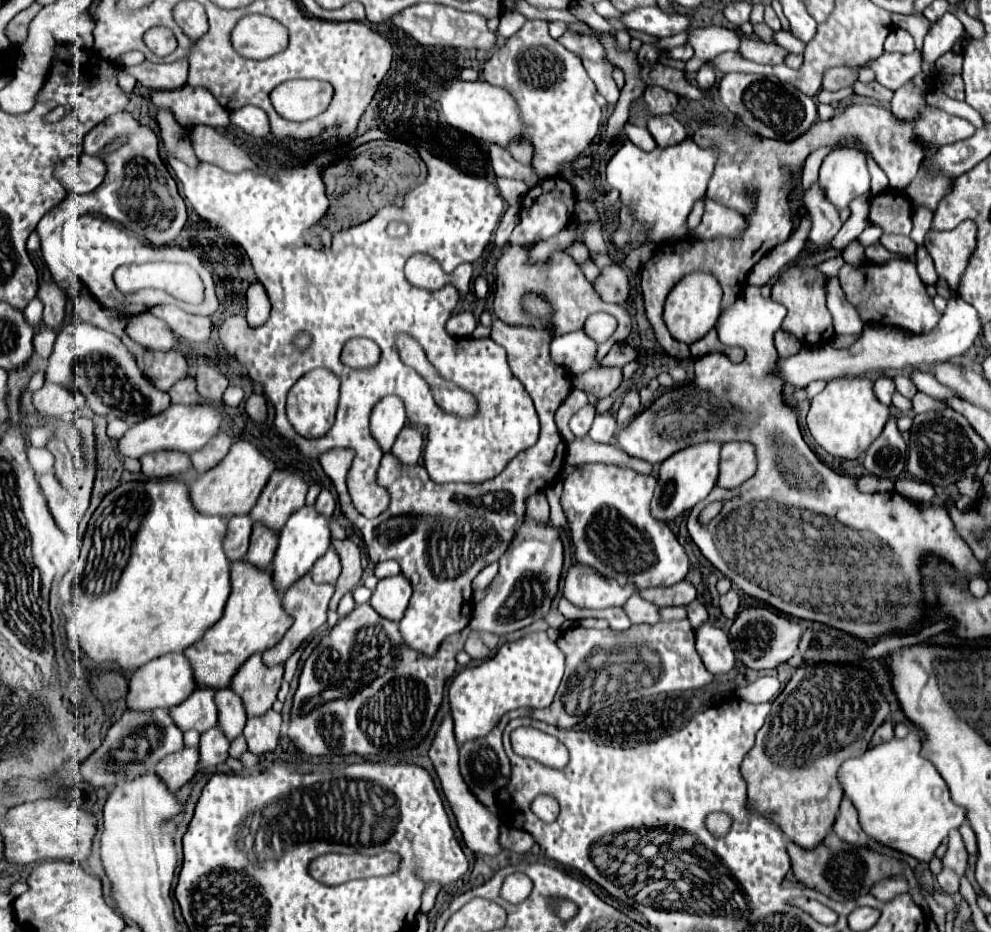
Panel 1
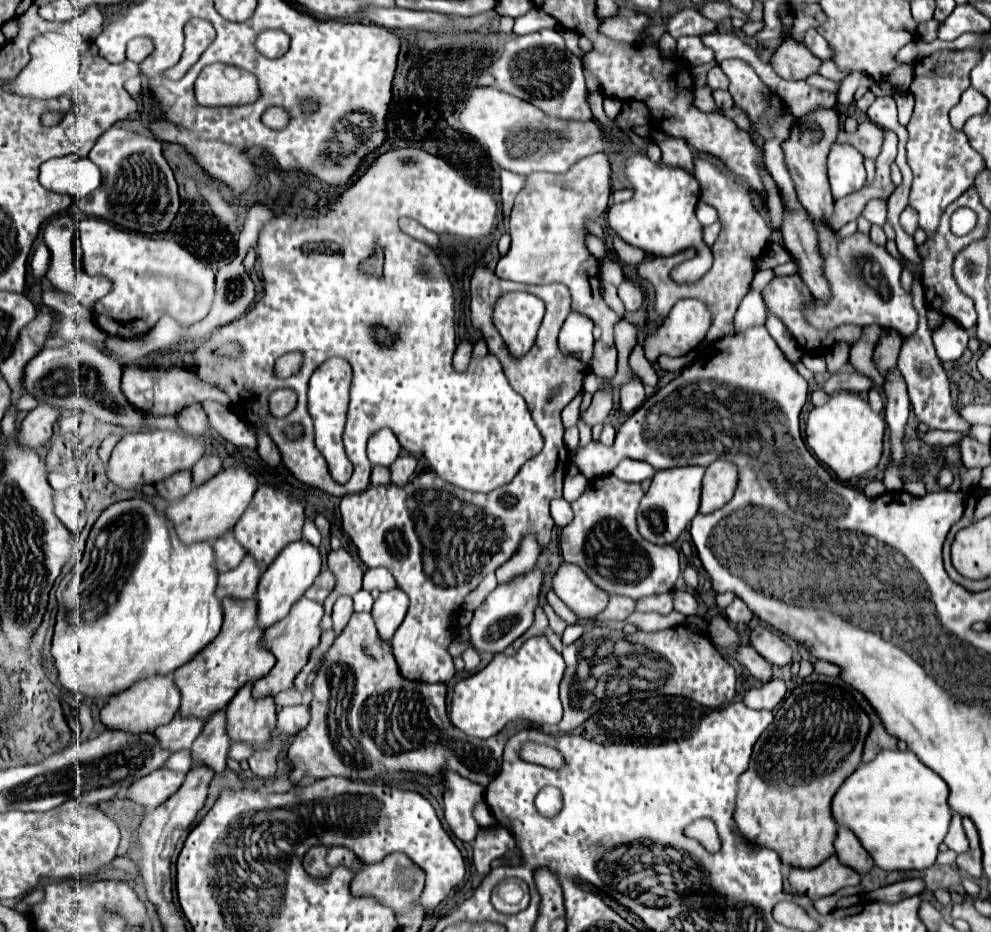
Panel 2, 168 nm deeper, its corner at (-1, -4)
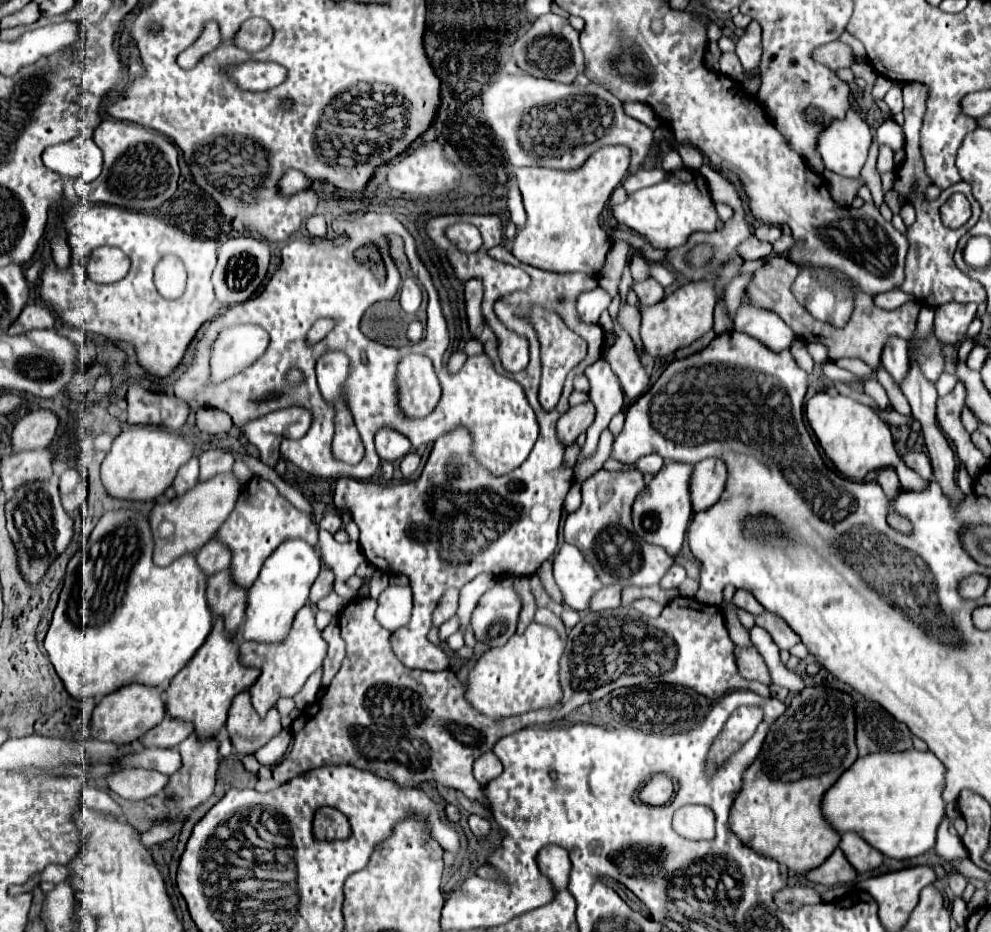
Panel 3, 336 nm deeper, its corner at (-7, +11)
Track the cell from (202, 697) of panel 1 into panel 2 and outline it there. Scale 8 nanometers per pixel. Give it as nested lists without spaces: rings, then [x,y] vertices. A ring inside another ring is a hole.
[[[174,716],[174,720],[170,724],[160,726],[154,732],[156,732],[156,738],[160,740],[160,744],[164,744],[164,748],[168,748],[168,752],[174,754],[180,750],[190,750],[192,742],[202,732],[202,728],[204,728],[204,720]]]

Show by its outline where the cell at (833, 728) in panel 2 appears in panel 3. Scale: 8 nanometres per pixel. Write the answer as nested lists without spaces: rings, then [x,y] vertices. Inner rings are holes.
[[[806,687],[800,693],[792,693],[788,709],[770,725],[760,755],[744,771],[742,789],[730,809],[732,831],[740,841],[744,841],[744,845],[750,845],[754,851],[776,859],[796,873],[806,873],[806,869],[822,865],[840,843],[840,833],[822,813],[822,797],[856,759],[854,697],[832,687]]]

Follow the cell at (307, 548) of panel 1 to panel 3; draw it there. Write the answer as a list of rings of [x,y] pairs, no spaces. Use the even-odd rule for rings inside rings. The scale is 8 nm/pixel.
[[[302,539],[282,543],[262,565],[254,585],[248,589],[248,609],[242,625],[242,639],[260,643],[278,643],[286,637],[296,611],[308,603],[312,583],[320,573],[320,553]]]

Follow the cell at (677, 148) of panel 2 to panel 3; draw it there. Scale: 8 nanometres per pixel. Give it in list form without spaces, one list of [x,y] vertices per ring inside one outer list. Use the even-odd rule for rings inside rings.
[[[680,145],[680,147],[678,147],[678,153],[680,153],[684,165],[690,167],[690,169],[700,169],[702,163],[704,163],[702,153],[700,153],[698,149],[694,149],[692,145]]]

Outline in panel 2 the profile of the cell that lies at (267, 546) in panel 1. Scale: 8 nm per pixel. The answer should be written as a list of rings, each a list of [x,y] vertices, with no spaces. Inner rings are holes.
[[[246,556],[238,568],[220,574],[218,586],[216,586],[216,598],[236,598],[240,602],[254,600],[258,580],[262,576],[262,570],[256,566],[252,556]]]

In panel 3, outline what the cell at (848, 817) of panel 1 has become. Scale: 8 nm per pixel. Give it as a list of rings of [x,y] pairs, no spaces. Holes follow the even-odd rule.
[[[844,833],[840,839],[840,849],[846,853],[846,859],[854,865],[858,873],[880,867],[884,859],[884,855],[872,845],[868,845],[858,833]]]

